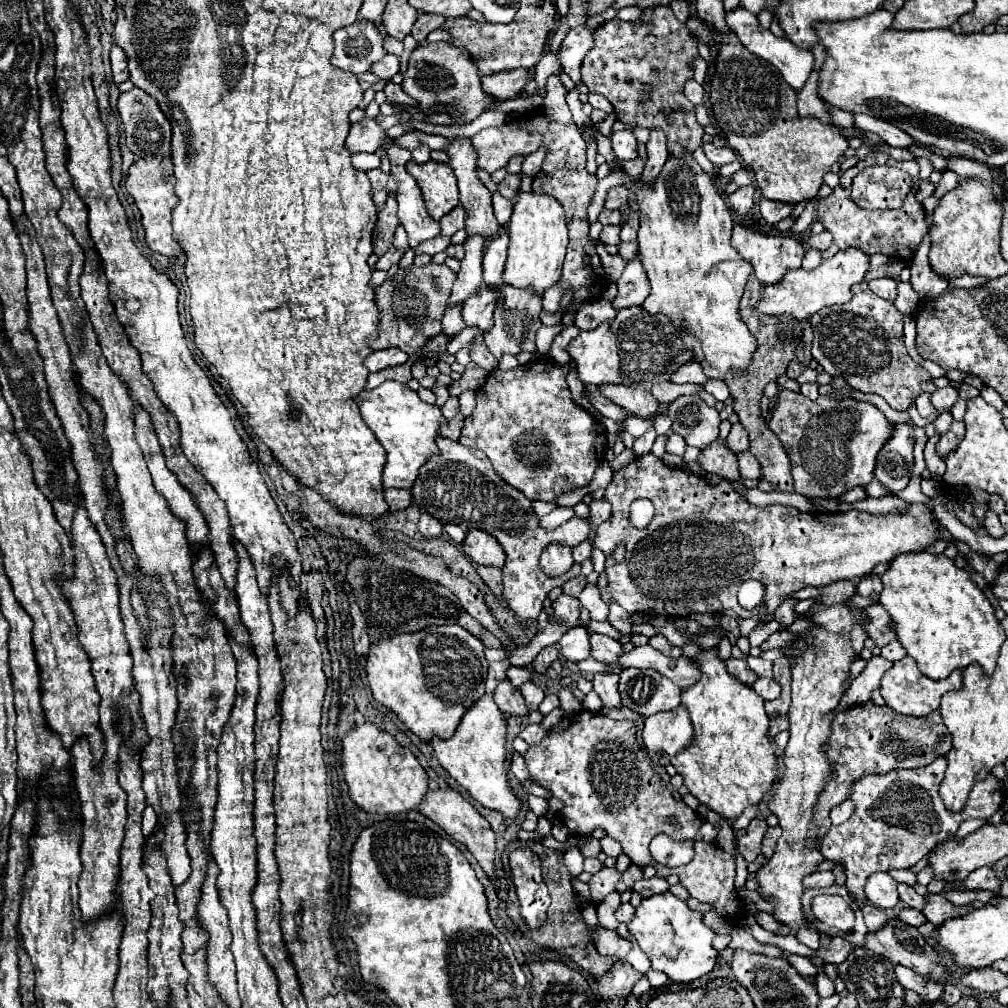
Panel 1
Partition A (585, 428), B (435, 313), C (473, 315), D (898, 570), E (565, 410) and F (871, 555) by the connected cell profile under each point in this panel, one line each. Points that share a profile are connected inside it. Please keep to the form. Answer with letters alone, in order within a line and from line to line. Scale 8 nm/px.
A E
B
C
D
F

